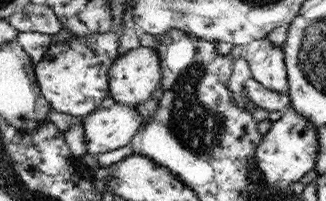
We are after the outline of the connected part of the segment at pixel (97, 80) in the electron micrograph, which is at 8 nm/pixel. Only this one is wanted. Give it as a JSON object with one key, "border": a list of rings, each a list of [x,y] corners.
{"border":[[[113,30],[87,37],[75,36],[67,42],[50,44],[49,51],[41,61],[38,61],[35,68],[43,97],[59,113],[75,117],[89,116],[107,97],[107,87],[110,87],[109,71],[113,59],[117,57],[117,49],[119,49],[119,37]]]}

